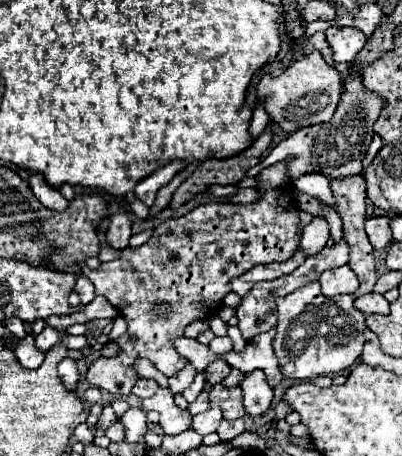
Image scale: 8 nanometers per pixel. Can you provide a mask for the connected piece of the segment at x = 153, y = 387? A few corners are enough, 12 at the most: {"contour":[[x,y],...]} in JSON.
{"contour":[[137,379],[131,393],[145,399],[157,391],[155,379]]}

